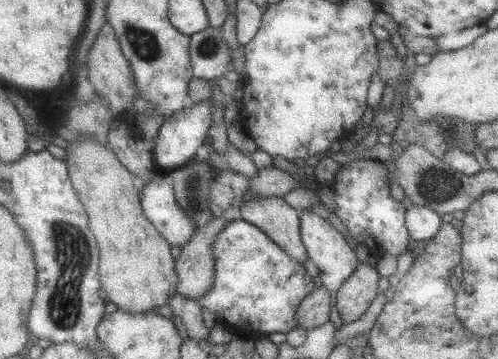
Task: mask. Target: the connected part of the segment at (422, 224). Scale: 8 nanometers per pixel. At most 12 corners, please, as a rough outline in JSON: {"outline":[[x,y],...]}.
{"outline":[[427,206],[406,210],[413,239],[431,240],[444,224]]}

